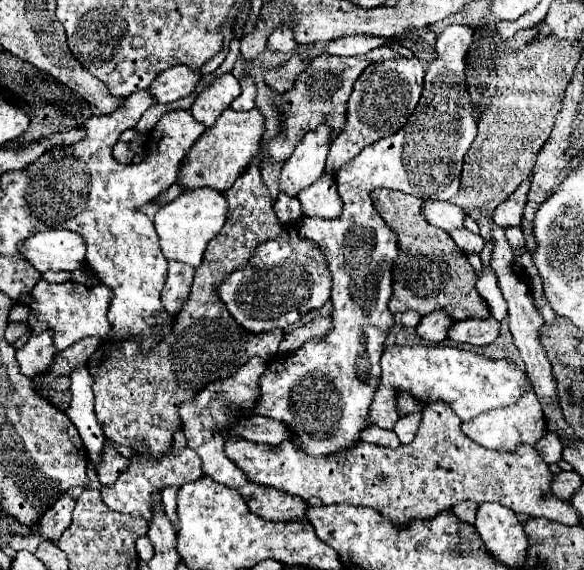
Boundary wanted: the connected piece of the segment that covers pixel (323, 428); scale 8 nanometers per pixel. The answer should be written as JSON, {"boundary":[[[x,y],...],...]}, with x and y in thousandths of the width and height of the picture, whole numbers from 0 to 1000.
{"boundary":[[[765,46],[762,56],[748,67],[748,105],[731,116],[728,130],[728,158],[711,189],[711,200],[700,204],[700,214],[676,232],[673,239],[652,242],[649,249],[622,260],[580,305],[574,305],[577,337],[587,351],[587,372],[580,382],[515,382],[512,411],[543,425],[543,432],[557,442],[560,463],[570,484],[567,509],[567,579],[553,596],[533,593],[519,611],[505,621],[471,621],[457,635],[457,649],[443,663],[447,695],[430,719],[430,726],[447,726],[467,737],[478,737],[498,758],[498,768],[519,793],[533,800],[563,800],[580,796],[615,775],[615,761],[628,751],[628,726],[635,712],[635,698],[642,698],[642,684],[649,681],[652,642],[649,628],[656,621],[656,600],[673,572],[673,554],[663,544],[663,530],[670,519],[670,460],[680,456],[683,435],[676,411],[656,393],[656,382],[639,365],[632,337],[642,330],[670,330],[697,340],[707,340],[721,351],[772,351],[786,337],[786,309],[793,274],[810,253],[817,239],[817,207],[810,204],[807,175],[796,151],[796,102],[800,88],[810,74],[810,49],[803,46]]]}

